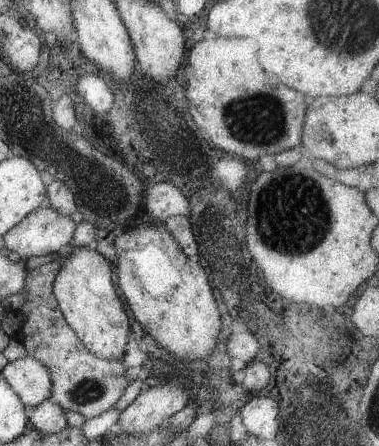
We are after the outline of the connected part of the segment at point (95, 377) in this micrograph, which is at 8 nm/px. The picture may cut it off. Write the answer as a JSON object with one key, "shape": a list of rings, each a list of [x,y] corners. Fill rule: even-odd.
{"shape":[[[54,260],[27,271],[24,287],[27,301],[18,310],[24,317],[24,323],[18,330],[19,340],[26,352],[49,370],[53,384],[49,401],[66,413],[75,412],[88,420],[114,408],[130,384],[122,360],[106,360],[94,356],[67,325],[53,295],[53,282],[61,265],[61,261]]]}

